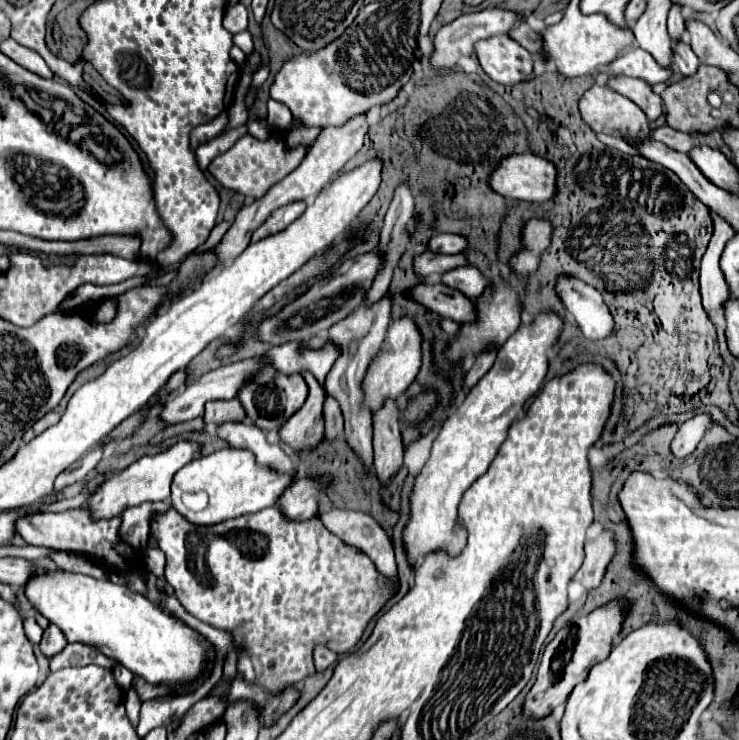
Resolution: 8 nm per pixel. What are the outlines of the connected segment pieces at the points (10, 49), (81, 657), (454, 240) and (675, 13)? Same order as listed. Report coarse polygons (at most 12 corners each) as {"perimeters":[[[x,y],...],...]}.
{"perimeters":[[[3,41],[1,51],[21,67],[51,79],[51,69],[37,51]],[[69,643],[51,659],[51,671],[99,665],[109,671],[115,661],[91,645]],[[435,233],[429,251],[455,255],[467,245],[461,235]],[[673,5],[667,19],[669,37],[677,43],[685,35],[681,7]]]}

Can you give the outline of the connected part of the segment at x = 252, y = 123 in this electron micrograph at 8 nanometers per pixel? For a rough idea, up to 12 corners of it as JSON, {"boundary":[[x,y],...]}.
{"boundary":[[260,119],[247,122],[248,133],[257,139],[269,139],[267,123]]}

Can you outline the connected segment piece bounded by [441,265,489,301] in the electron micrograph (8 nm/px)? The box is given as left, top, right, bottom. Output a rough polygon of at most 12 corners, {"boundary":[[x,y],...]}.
{"boundary":[[455,267],[441,281],[475,301],[489,281],[475,267]]}

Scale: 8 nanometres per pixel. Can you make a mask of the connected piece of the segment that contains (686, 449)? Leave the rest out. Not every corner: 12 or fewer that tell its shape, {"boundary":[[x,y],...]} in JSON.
{"boundary":[[707,413],[691,417],[671,441],[679,459],[691,455],[711,419]]}

